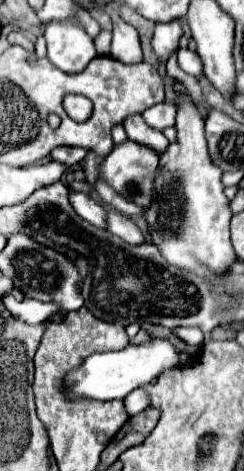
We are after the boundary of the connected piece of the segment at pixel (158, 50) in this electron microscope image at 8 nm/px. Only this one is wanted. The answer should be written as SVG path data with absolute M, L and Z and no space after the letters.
M179 21L155 25L155 33L151 37L151 47L161 63L165 63L171 57L171 53L175 53L179 49L181 35L183 35L183 29L181 29Z

